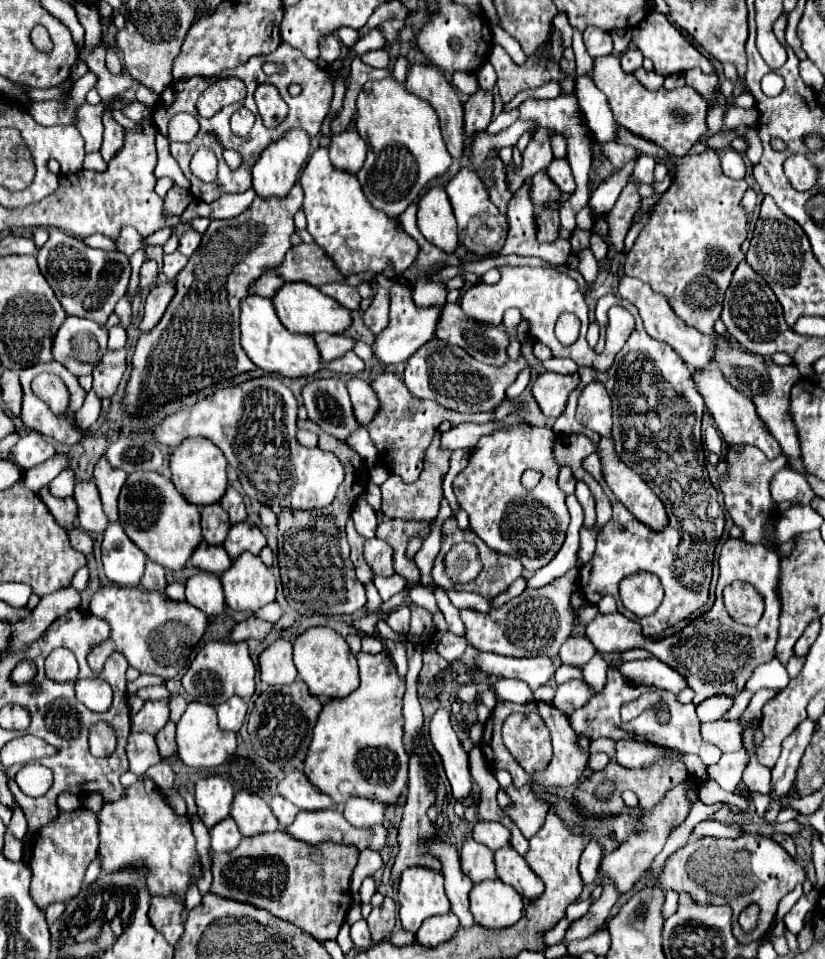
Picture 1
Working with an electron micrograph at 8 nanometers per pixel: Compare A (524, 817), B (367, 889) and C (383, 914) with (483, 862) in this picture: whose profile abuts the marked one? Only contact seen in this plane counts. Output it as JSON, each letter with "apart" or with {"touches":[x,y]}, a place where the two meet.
{"A":"apart","B":"apart","C":"apart"}

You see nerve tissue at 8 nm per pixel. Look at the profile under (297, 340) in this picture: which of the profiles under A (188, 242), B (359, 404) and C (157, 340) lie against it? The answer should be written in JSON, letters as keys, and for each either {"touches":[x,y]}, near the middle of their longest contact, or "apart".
{"A":"apart","B":"apart","C":{"touches":[240,333]}}

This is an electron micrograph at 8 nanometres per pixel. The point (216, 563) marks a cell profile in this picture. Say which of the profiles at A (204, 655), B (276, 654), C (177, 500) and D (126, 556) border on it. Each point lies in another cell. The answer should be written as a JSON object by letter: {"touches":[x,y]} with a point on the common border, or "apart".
{"A":"apart","B":"apart","C":{"touches":[194,550]},"D":"apart"}

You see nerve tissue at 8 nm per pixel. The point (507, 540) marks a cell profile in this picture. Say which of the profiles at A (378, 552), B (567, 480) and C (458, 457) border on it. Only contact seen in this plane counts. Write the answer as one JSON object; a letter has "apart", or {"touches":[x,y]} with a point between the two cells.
{"A":"apart","B":{"touches":[557,484]},"C":{"touches":[455,477]}}

